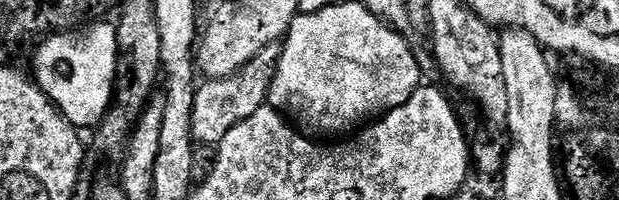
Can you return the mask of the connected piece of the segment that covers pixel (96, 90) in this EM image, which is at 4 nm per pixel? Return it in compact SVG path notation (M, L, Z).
M90 24L86 25L88 28L84 32L64 30L48 35L34 49L34 79L47 96L62 108L67 119L83 130L90 124L102 125L111 111L116 99L114 96L117 96L115 71L119 68L119 52L121 56L121 39L116 25Z

